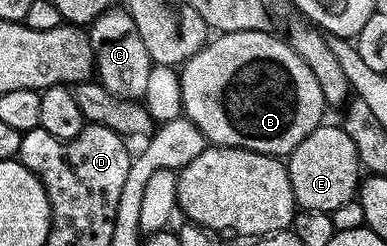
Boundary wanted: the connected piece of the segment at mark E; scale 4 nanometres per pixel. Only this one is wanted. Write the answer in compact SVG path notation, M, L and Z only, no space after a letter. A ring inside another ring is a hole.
M340 124L318 125L311 135L307 135L307 139L303 139L303 143L299 143L288 154L287 168L291 191L302 209L333 213L335 207L343 207L343 203L358 196L359 178L363 173L361 161L357 158L355 143L351 143L351 135L347 135Z

